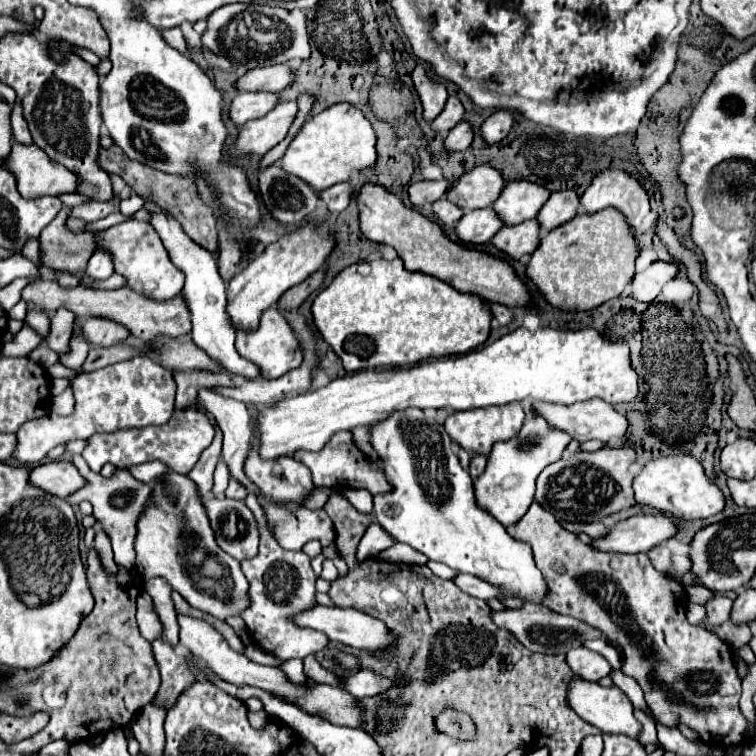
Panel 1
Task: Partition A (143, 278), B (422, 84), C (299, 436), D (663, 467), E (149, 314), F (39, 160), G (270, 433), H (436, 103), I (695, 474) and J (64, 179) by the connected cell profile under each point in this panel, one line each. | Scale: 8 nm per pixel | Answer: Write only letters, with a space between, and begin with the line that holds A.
A
B H
C G
D I
E
F J

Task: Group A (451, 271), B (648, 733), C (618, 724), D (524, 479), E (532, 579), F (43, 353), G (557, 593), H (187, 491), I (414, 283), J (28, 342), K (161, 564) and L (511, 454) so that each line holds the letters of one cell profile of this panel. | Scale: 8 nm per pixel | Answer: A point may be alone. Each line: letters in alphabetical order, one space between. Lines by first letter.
A
B
C
D L
E
F
G
H K
I
J

